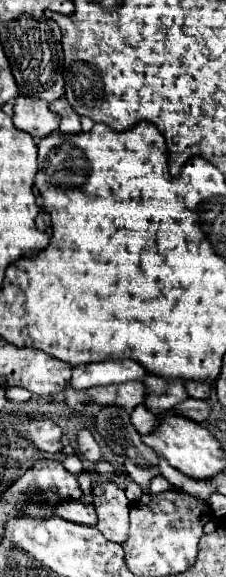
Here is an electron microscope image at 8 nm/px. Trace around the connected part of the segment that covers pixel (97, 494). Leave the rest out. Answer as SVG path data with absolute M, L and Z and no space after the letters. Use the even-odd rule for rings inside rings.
M112 481L98 483L96 487L92 487L92 505L98 515L96 529L108 541L126 541L130 501L126 499L124 491Z

